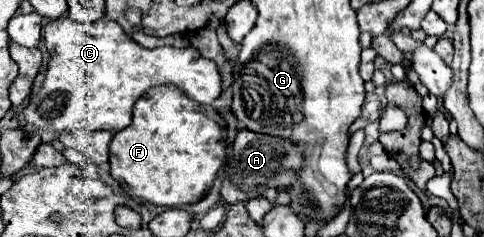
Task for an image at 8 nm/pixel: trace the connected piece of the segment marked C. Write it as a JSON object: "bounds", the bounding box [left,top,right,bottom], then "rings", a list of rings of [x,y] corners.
{"bounds":[24,17,222,133],"rings":[[[68,17],[44,27],[44,43],[50,49],[46,77],[36,95],[24,107],[26,123],[48,131],[112,131],[118,133],[132,121],[132,105],[148,89],[172,83],[198,103],[212,103],[222,93],[216,63],[204,59],[194,47],[170,46],[144,49],[134,43],[116,21],[80,25]]]}

